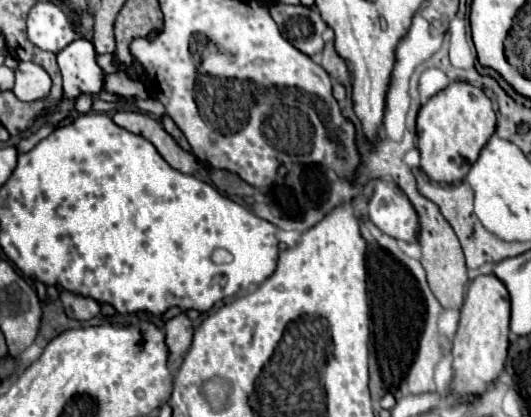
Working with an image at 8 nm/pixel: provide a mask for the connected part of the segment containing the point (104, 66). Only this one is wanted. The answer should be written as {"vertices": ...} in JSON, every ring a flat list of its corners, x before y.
{"vertices":[[97,54,97,64,105,74,113,74,119,70,119,66,115,64,115,56,113,54]]}

